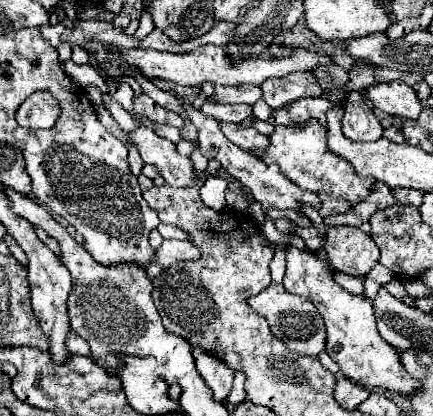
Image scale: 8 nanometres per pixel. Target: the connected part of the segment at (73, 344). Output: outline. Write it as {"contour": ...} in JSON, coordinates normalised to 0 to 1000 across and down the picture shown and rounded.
{"contour":[[[164,796],[159,800],[159,810],[155,810],[155,839],[164,844],[164,849],[182,849],[182,853],[210,853],[206,849],[206,829],[192,820],[192,810],[182,810],[173,796]]]}

